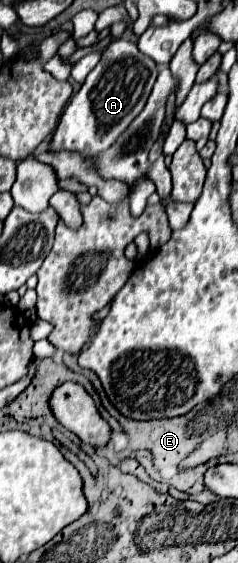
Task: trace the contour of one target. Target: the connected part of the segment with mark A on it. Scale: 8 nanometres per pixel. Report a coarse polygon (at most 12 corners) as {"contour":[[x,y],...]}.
{"contour":[[115,39],[67,103],[51,151],[109,149],[157,65]]}

